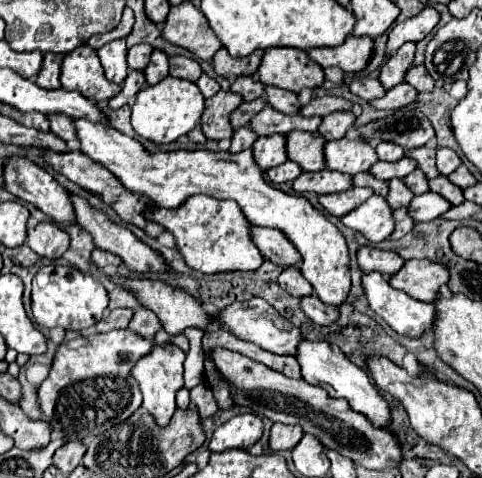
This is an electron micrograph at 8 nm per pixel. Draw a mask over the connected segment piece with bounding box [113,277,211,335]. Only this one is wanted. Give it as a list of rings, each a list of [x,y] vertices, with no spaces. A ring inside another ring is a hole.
[[[113,277],[117,279],[123,287],[127,287],[129,291],[133,291],[137,295],[137,299],[147,307],[151,309],[163,323],[163,329],[169,333],[169,335],[177,335],[181,333],[185,327],[201,327],[201,329],[207,329],[211,325],[211,315],[207,315],[199,301],[193,299],[191,295],[187,295],[185,291],[177,289],[177,287],[171,287],[167,283],[159,283],[159,281],[139,281],[139,279],[119,279],[119,277]]]

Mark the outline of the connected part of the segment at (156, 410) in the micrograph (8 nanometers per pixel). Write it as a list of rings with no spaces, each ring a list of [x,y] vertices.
[[[167,343],[167,345],[153,345],[151,353],[147,353],[143,359],[137,361],[137,365],[133,367],[131,371],[131,377],[139,383],[139,389],[143,393],[143,409],[149,411],[155,421],[159,423],[159,427],[167,425],[175,411],[175,393],[183,387],[183,361],[185,361],[185,353],[173,345],[173,343]]]

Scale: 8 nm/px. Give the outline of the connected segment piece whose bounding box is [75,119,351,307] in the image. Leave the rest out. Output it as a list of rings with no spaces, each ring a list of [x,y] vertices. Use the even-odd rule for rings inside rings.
[[[85,119],[75,121],[81,151],[93,161],[107,167],[123,185],[133,193],[145,195],[157,207],[179,207],[187,197],[203,193],[215,199],[233,199],[241,207],[251,225],[277,227],[301,253],[301,275],[313,285],[317,297],[333,307],[345,303],[351,287],[347,245],[339,229],[319,213],[303,195],[287,195],[271,187],[253,159],[253,151],[241,153],[229,151],[157,151],[149,153],[145,147],[129,135],[119,133],[113,127],[97,125]]]

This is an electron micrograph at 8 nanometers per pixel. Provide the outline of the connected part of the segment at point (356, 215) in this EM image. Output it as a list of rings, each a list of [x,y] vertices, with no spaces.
[[[371,195],[355,211],[341,217],[341,221],[347,227],[363,233],[371,243],[385,241],[391,235],[393,227],[395,227],[393,209],[389,207],[387,199],[381,197],[381,195]]]

